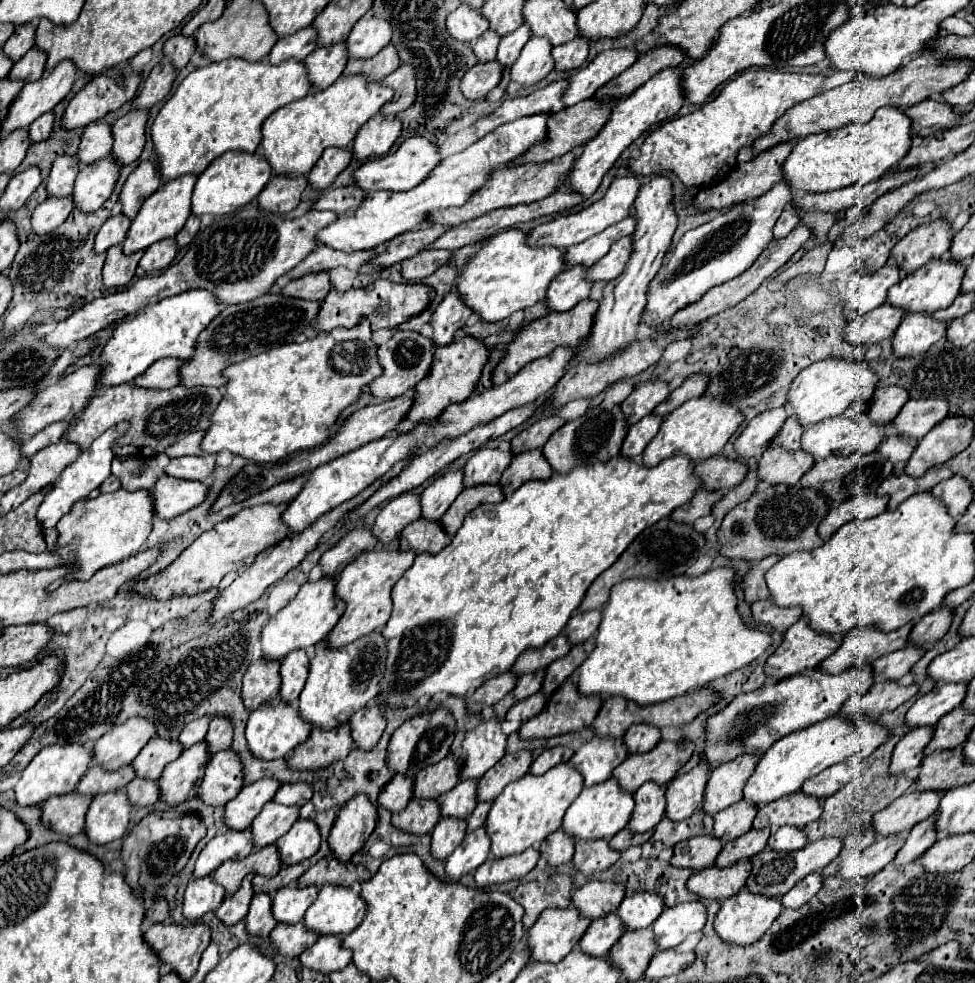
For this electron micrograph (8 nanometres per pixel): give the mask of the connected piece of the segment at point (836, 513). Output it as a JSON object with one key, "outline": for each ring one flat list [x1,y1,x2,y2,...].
{"outline":[[855,495,851,499,845,499,839,507,833,507,829,515,821,521,819,535,827,541,841,525,845,525,851,519,869,519,887,509,889,497,877,497,877,495]]}

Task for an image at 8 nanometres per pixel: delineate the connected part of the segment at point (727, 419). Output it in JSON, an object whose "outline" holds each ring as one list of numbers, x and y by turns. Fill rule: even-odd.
{"outline":[[701,395,689,399,665,417,659,433,651,439,651,443,643,451,643,463,651,467,673,455,689,455,693,463,709,459,723,449,723,445,729,441,729,437,737,431,741,423,743,423,743,413,737,407,731,407,729,403,717,397,709,399,709,395]]}

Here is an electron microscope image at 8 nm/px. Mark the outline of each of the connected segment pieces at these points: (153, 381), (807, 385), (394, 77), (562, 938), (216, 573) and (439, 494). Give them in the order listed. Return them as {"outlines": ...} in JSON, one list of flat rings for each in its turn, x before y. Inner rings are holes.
{"outlines":[[[161,359,161,363,153,363,145,375,139,375,133,379,133,385,147,387,147,389,171,389,179,385,179,371,181,361,179,359]],[[839,357,821,359,809,365,805,371,801,371,801,375,793,381,793,391,789,391,789,403,793,405,793,411,799,417,799,423,809,425,825,417,837,417,845,413,845,409,857,399,867,397,869,401,871,395,875,393,877,381,879,377,867,365,867,361,851,361,851,359,839,359]],[[401,65,397,67,389,77,383,79,387,87,393,87,395,95,389,103,385,103,385,109,381,109,383,115,397,115,399,111,405,111,413,105,417,97,415,89,415,67,413,65]],[[545,909,541,919,529,929,529,951,533,961,561,961,575,943,581,941,591,919,585,919,579,909]],[[263,503,255,507,241,509,235,517,217,523,213,529,205,531,199,539,195,539,173,563,169,569,151,575,149,579,137,581,131,591,143,597,151,597,157,601,167,601,177,595,197,595,205,593,221,583,221,579,227,573,243,571,253,563,253,559,265,551,265,547,271,547,273,543,279,543,289,535,289,527,283,523,281,515,287,509,287,503,273,505]],[[453,469,439,475,423,493,421,493,421,515,431,521,439,521,447,507,457,499,457,495,465,489,463,485,463,469]]]}

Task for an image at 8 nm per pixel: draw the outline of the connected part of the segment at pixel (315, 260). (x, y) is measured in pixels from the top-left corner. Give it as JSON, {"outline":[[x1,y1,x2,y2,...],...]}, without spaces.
{"outline":[[317,247,313,249,293,271,287,273,287,279,299,279,309,273,321,273,321,271,331,271,335,267,347,267,351,271,359,271,361,263,369,259,373,251,355,251,353,255,345,255,343,251,333,251,331,247]]}

